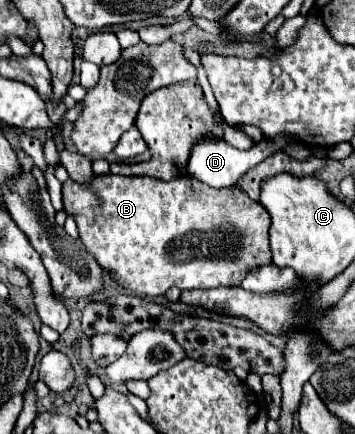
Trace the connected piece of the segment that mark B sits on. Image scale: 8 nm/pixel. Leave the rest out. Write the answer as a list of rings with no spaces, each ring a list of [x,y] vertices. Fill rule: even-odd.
[[[105,174],[93,176],[85,184],[67,180],[63,184],[63,206],[75,218],[85,248],[119,286],[139,292],[139,296],[159,296],[171,286],[179,290],[239,286],[251,268],[271,262],[269,214],[239,186],[217,190],[191,176],[163,182],[149,176]]]

